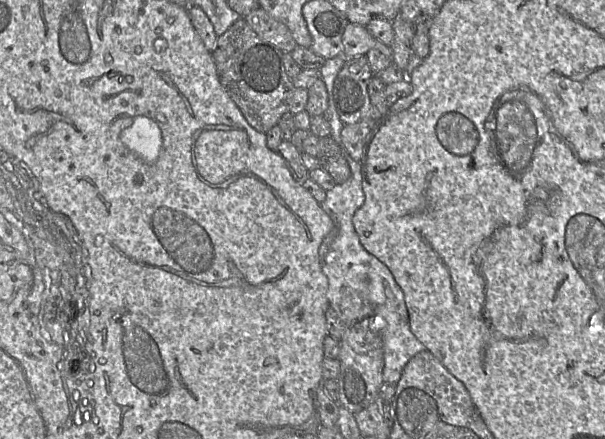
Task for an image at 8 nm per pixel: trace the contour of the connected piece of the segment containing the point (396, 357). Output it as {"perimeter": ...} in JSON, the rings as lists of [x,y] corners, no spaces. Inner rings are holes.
{"perimeter":[[[344,56],[327,59],[319,69],[328,93],[329,104],[324,116],[330,123],[330,136],[339,145],[351,170],[350,178],[346,182],[336,184],[332,189],[326,191],[326,199],[320,204],[322,209],[332,219],[334,228],[323,240],[319,248],[319,256],[322,271],[328,279],[327,299],[331,308],[337,313],[339,320],[345,327],[349,327],[366,318],[376,320],[378,331],[383,338],[383,382],[397,384],[410,359],[421,351],[426,350],[426,347],[410,330],[408,310],[402,289],[397,284],[389,268],[363,247],[352,222],[355,212],[365,201],[361,165],[360,160],[354,160],[344,147],[341,138],[344,124],[340,120],[332,97],[334,81],[345,60]]]}

